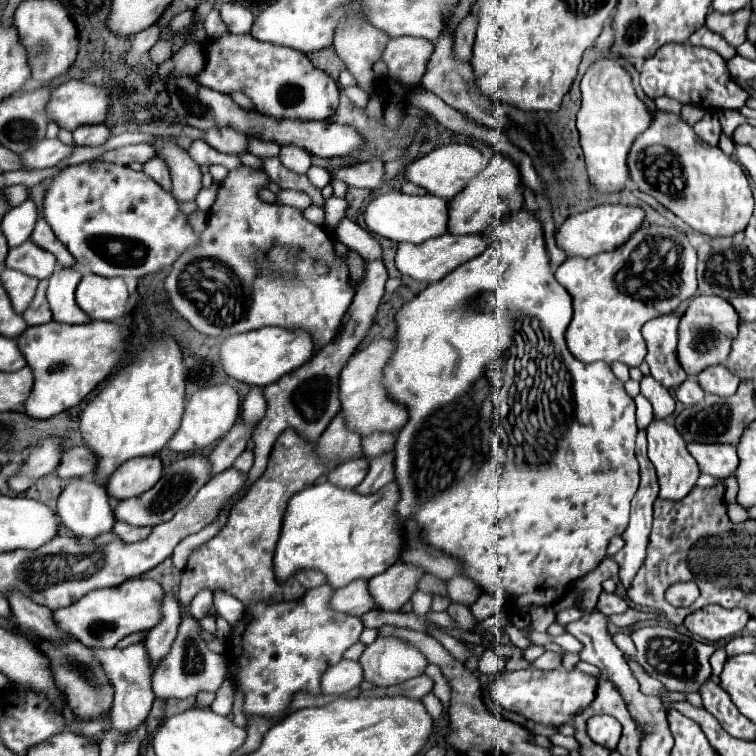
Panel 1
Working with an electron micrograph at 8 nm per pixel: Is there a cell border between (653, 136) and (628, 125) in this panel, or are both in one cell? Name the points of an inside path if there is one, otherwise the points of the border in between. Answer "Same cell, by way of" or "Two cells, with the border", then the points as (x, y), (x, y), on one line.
Two cells, with the border (632, 184), (629, 169), (627, 168), (627, 156), (631, 146), (634, 144), (635, 138), (651, 125), (652, 116), (650, 111)

